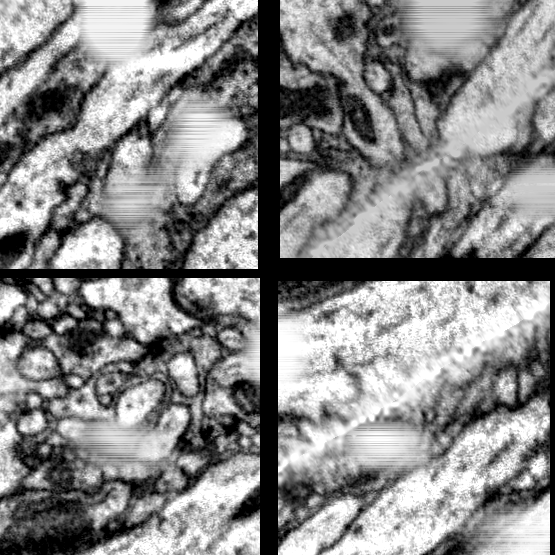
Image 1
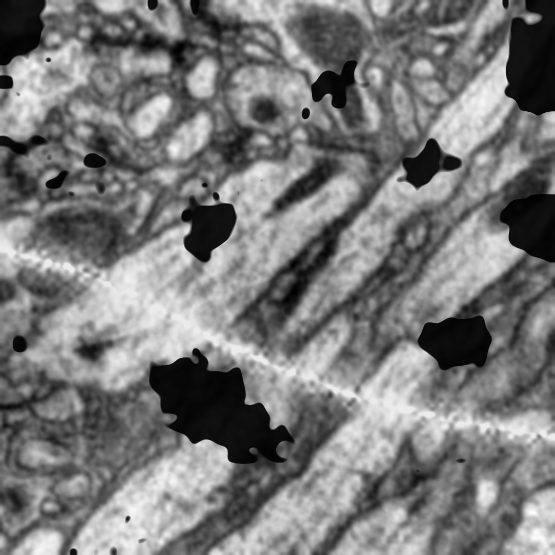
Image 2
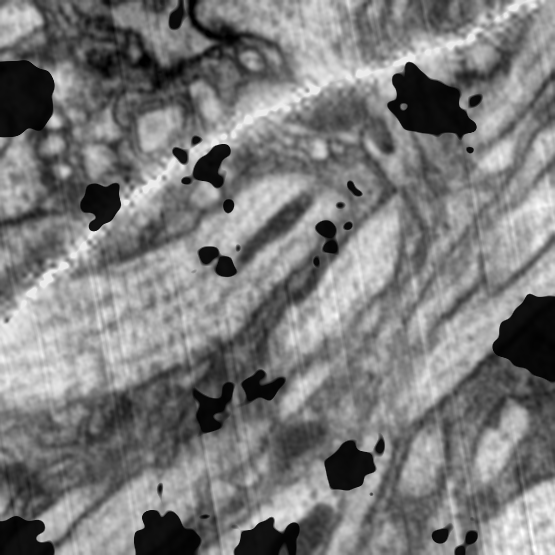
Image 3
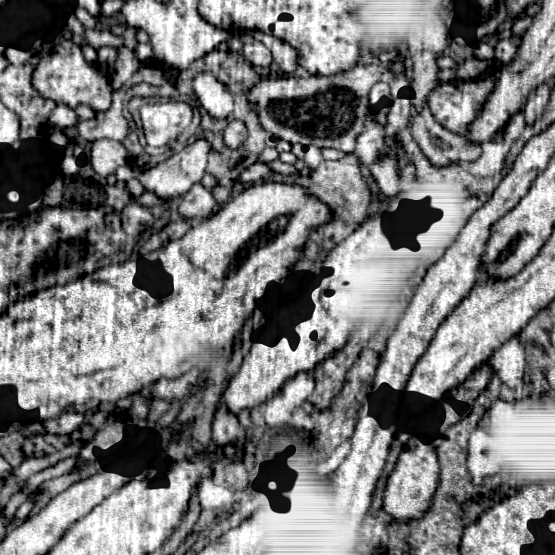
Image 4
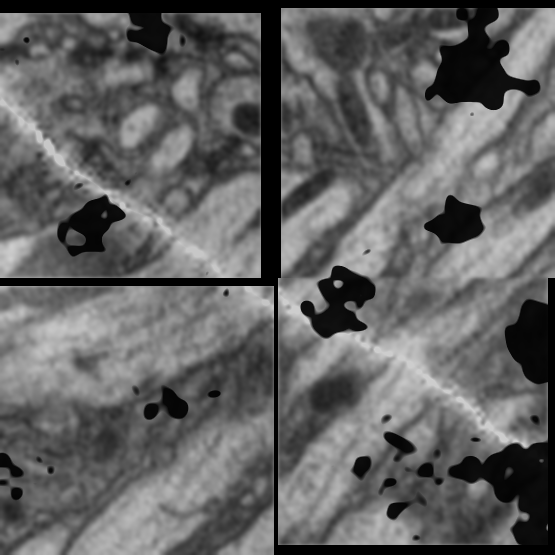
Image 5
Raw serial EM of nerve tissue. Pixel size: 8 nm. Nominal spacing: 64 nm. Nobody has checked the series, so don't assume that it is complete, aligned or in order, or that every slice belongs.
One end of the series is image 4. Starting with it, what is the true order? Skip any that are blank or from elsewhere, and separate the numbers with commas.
4, 3, 1, 5, 2

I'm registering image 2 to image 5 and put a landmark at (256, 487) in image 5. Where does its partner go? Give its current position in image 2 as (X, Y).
(261, 476)

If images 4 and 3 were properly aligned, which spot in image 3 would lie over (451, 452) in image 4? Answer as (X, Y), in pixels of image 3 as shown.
(459, 447)

